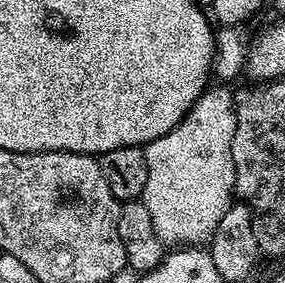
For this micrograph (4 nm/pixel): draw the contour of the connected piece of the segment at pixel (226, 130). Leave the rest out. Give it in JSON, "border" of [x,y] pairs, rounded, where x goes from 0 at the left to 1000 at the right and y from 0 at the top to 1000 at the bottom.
{"border":[[[804,307],[747,311],[723,311],[663,403],[611,456],[586,463],[586,477],[505,516],[523,615],[502,707],[558,845],[593,873],[705,873],[744,852],[768,774],[800,746],[825,682],[825,576],[811,562],[811,491],[825,491],[832,431],[825,329]]]}

